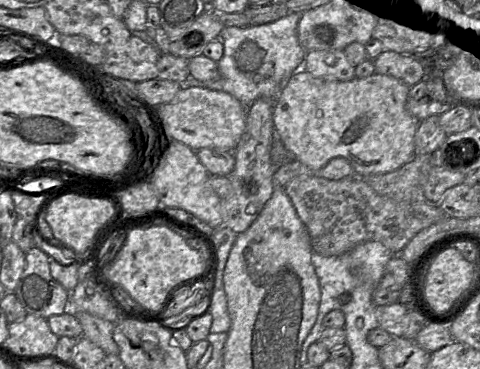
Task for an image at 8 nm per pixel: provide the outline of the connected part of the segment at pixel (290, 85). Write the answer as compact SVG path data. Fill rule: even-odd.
M301 67L294 71L275 103L273 127L290 156L312 170L324 167L333 158L344 158L356 176L389 173L415 156L414 137L420 120L406 108L409 88L397 78L378 73L362 79L340 81L315 77Z

